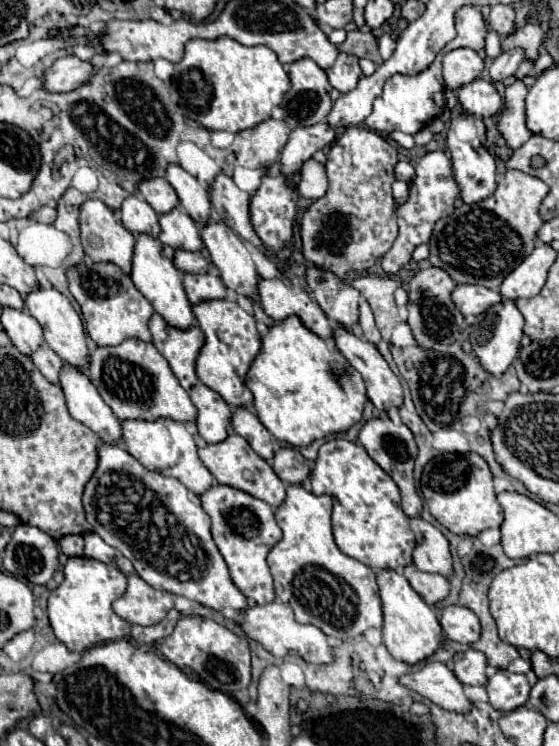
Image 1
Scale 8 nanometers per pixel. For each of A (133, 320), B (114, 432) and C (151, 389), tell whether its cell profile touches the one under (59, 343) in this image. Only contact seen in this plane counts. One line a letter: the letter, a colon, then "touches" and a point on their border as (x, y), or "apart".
A: touches (83, 325)
B: touches (74, 366)
C: touches (86, 361)

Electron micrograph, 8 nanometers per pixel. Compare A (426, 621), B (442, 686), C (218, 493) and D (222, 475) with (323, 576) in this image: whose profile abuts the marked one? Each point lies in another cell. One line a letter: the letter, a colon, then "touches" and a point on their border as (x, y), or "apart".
A: touches (376, 581)
B: apart
C: touches (269, 551)
D: touches (284, 497)

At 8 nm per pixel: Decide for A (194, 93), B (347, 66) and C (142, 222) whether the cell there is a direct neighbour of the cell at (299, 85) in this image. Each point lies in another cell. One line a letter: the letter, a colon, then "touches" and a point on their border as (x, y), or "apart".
A: touches (289, 82)
B: touches (327, 78)
C: apart

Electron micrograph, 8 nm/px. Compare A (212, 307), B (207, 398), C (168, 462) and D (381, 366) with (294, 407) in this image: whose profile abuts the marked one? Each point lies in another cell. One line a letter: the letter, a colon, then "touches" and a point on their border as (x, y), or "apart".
A: touches (247, 371)
B: apart
C: apart
D: touches (352, 366)

